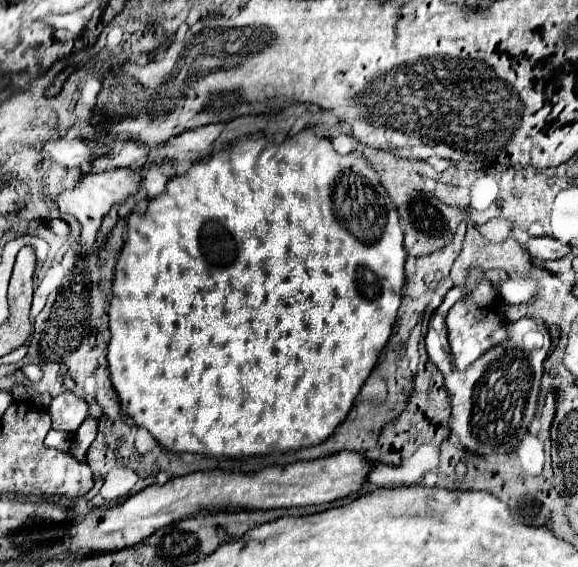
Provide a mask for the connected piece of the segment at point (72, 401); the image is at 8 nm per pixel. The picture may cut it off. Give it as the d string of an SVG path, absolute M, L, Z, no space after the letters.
M65 391L57 397L53 397L51 407L49 407L49 415L53 421L53 429L67 431L73 435L81 427L81 423L87 419L89 405L85 399L77 397L75 393Z

